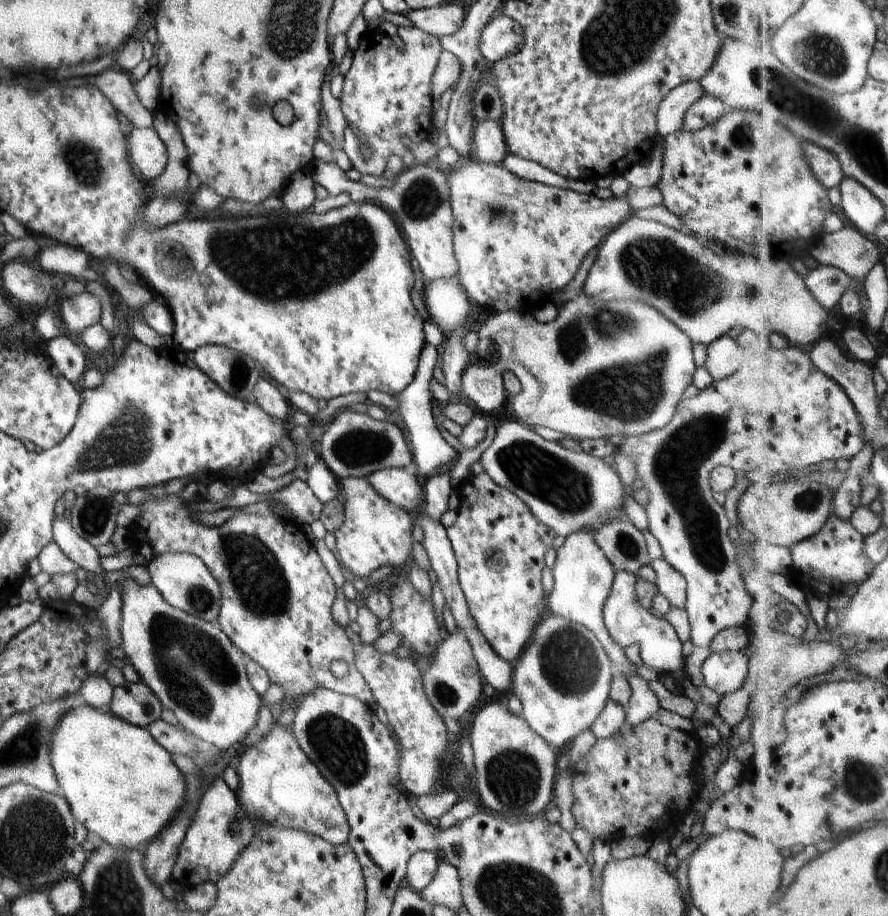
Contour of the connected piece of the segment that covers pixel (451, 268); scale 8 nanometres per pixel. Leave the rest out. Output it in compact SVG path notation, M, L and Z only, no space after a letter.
M322 159L312 162L311 177L326 188L330 196L338 196L347 192L352 201L362 203L364 200L378 202L388 211L401 230L401 235L407 242L411 256L420 264L426 283L436 279L457 277L459 268L453 243L454 217L451 209L449 186L445 171L441 168L432 169L427 165L414 165L411 169L403 170L398 175L398 182L392 188L374 188L360 182L348 179L346 172L336 163Z

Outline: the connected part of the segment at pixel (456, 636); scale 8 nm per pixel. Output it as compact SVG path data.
M460 628L456 630L454 634L440 642L440 646L434 652L434 658L430 658L422 675L422 686L428 704L440 717L454 720L458 720L470 708L474 708L474 704L478 704L484 684L470 642L466 640L466 634Z

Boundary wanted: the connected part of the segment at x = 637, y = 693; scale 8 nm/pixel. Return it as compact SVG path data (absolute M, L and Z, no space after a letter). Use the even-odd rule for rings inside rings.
M622 675L628 681L632 690L632 696L627 705L627 724L628 726L638 726L640 722L646 722L648 718L658 718L660 706L649 682L639 676Z

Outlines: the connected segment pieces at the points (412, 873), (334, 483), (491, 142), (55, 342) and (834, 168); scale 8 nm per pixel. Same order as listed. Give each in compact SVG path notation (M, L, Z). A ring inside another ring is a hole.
M416 850L407 863L405 878L410 888L420 893L434 878L440 857L430 850Z
M319 458L311 467L306 466L304 470L307 474L306 486L310 492L320 500L322 505L330 500L335 500L338 496L339 482L328 466Z
M488 119L476 123L473 136L473 158L485 163L501 165L509 158L507 148L500 121Z
M59 336L48 342L48 353L54 365L68 381L79 386L84 367L87 364L86 350L71 337Z
M802 140L808 160L818 178L828 187L842 186L847 178L843 164L836 153L809 140Z

